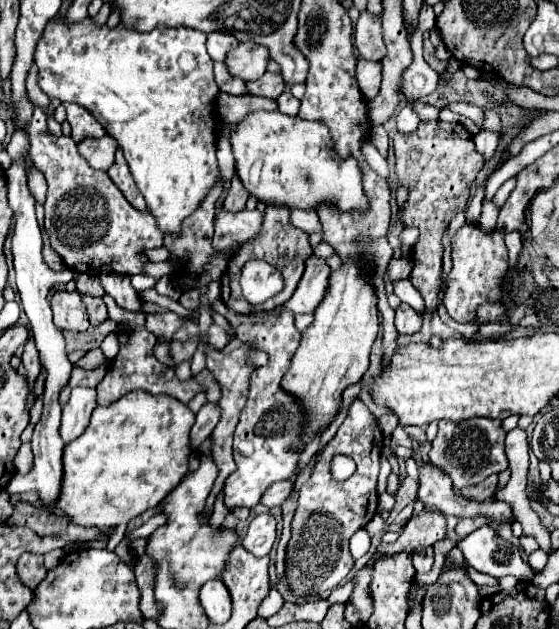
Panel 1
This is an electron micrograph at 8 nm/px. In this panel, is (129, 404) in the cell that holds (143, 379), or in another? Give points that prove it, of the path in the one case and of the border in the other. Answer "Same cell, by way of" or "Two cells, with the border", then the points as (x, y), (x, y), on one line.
Two cells, with the border (99, 406), (109, 407), (112, 403), (116, 403), (118, 399), (124, 397), (124, 395), (137, 390), (145, 391), (150, 395), (169, 395), (187, 405)

